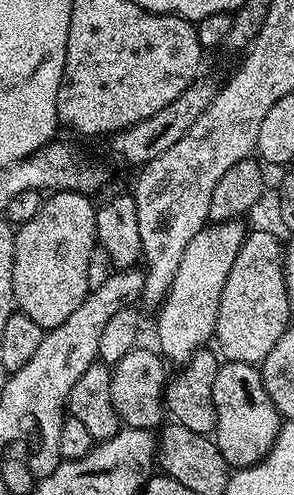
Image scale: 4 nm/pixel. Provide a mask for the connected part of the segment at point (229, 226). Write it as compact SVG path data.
M229 219L223 223L207 222L200 233L188 241L188 249L184 249L184 257L180 257L180 269L176 269L176 277L172 277L166 298L156 311L156 347L163 360L171 364L174 362L175 365L187 363L195 351L205 348L209 344L206 342L211 342L224 281L228 281L228 273L232 273L232 261L236 261L236 253L240 253L248 234L248 227L244 224L242 219Z

